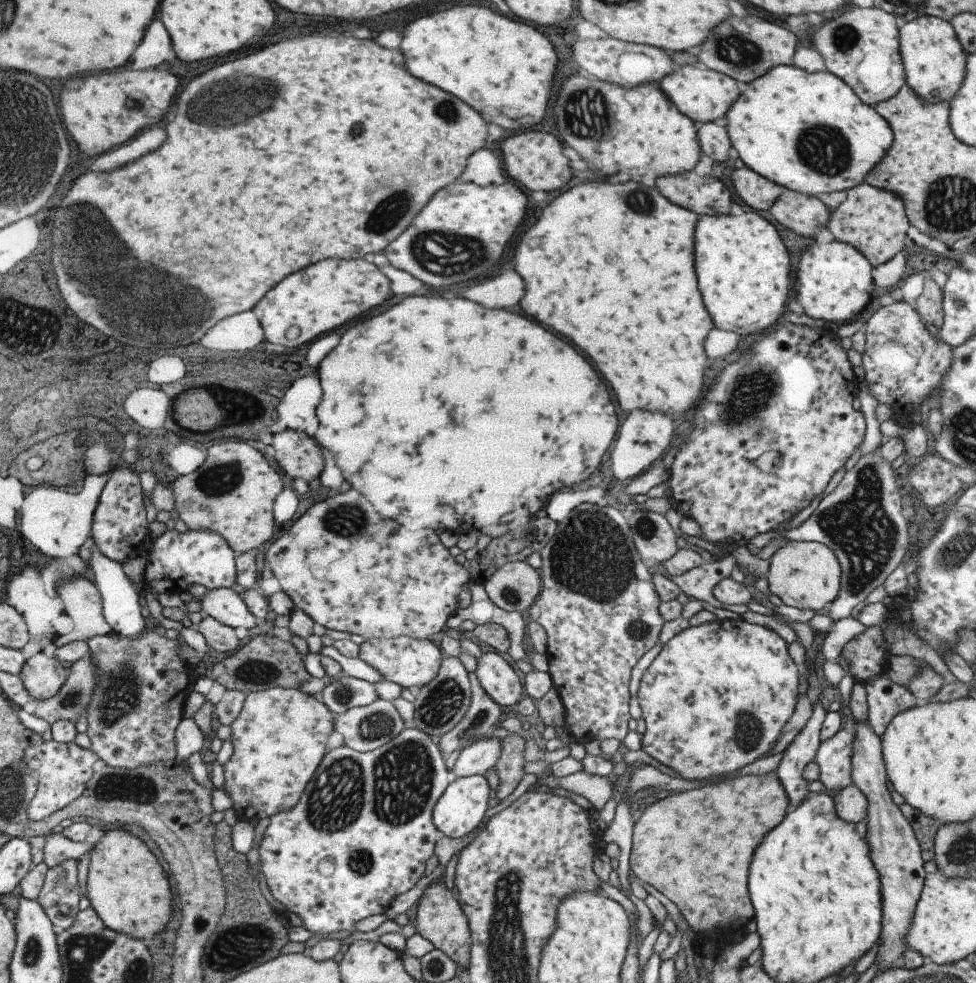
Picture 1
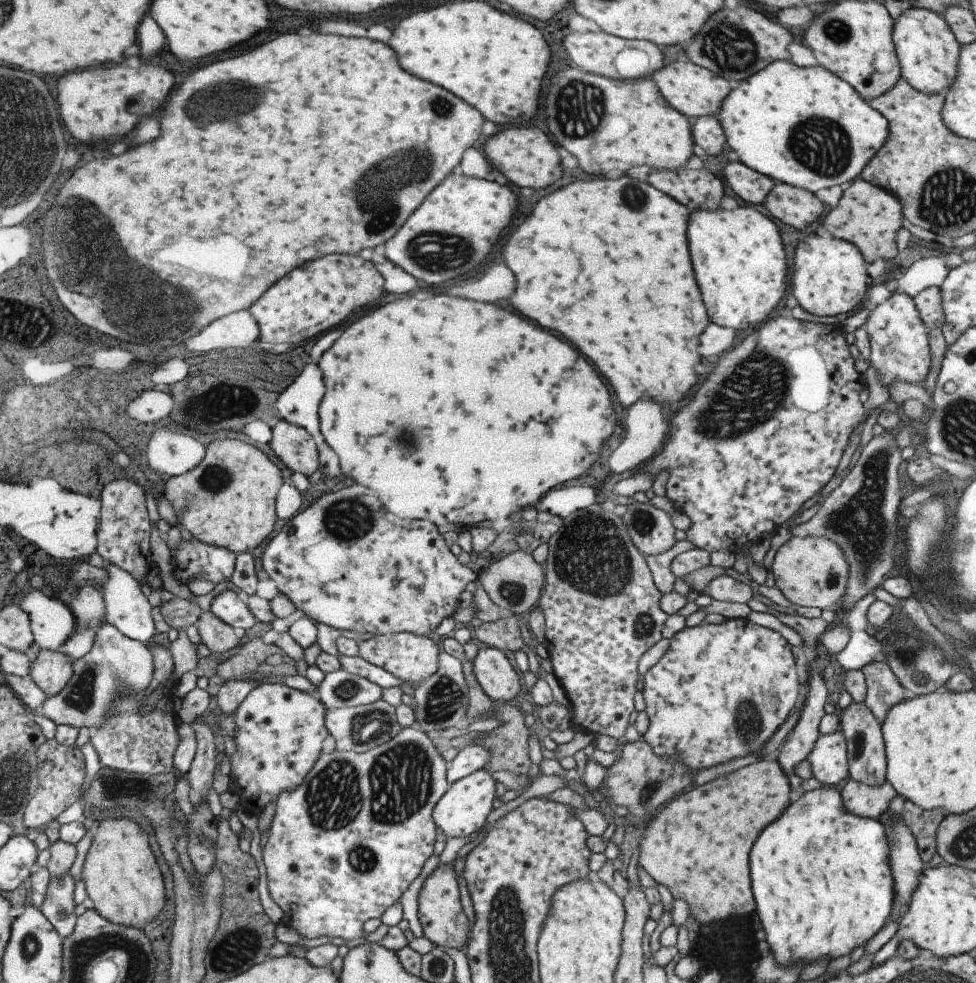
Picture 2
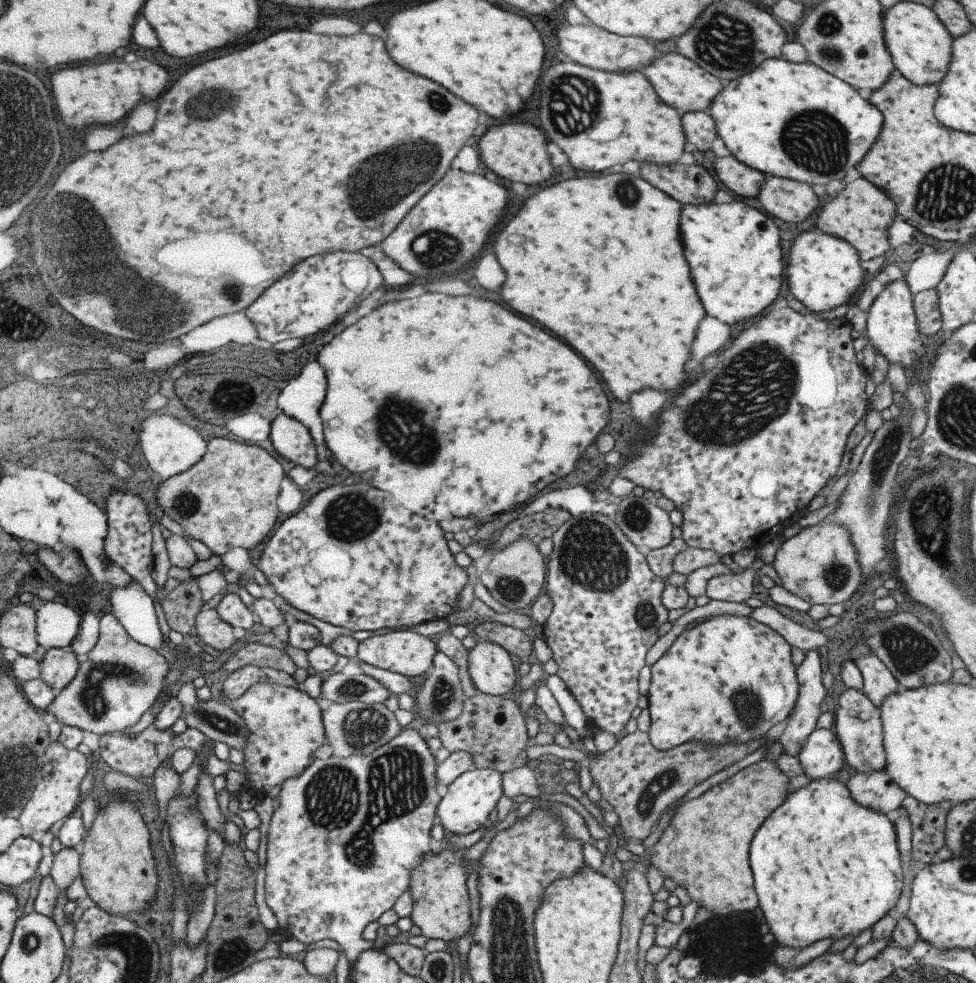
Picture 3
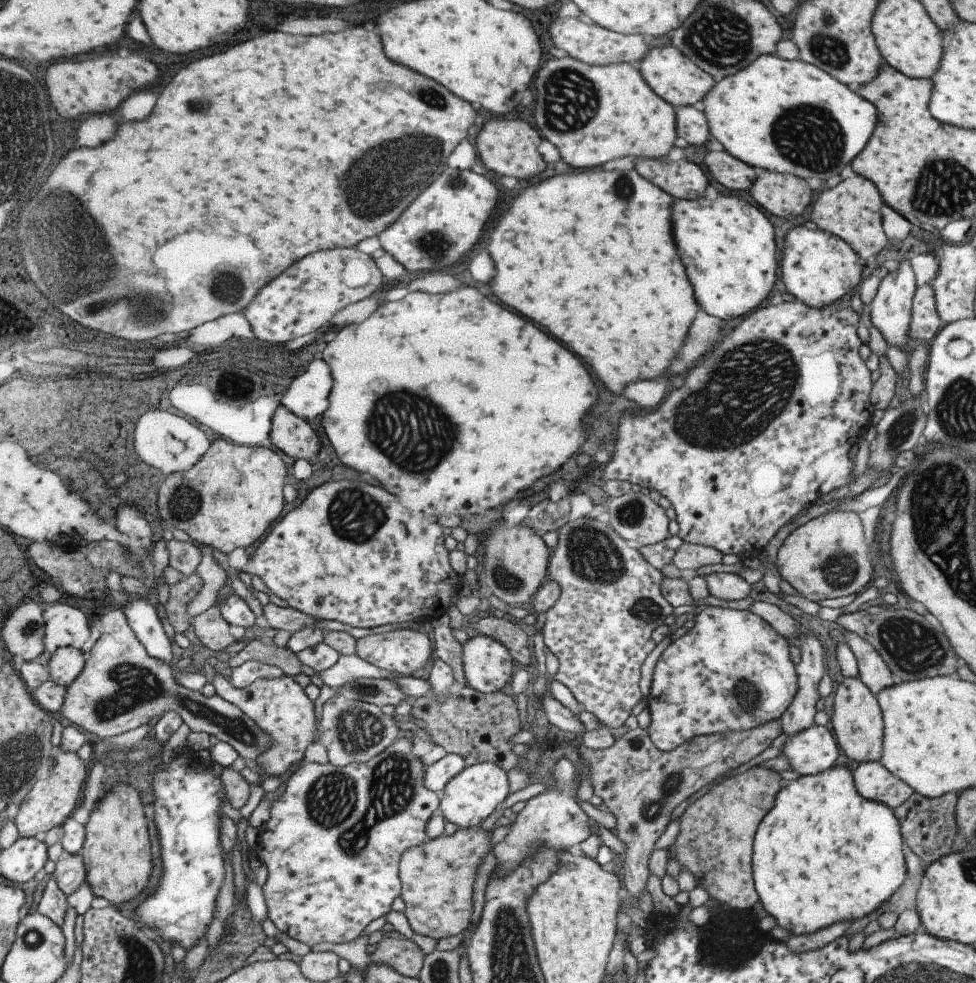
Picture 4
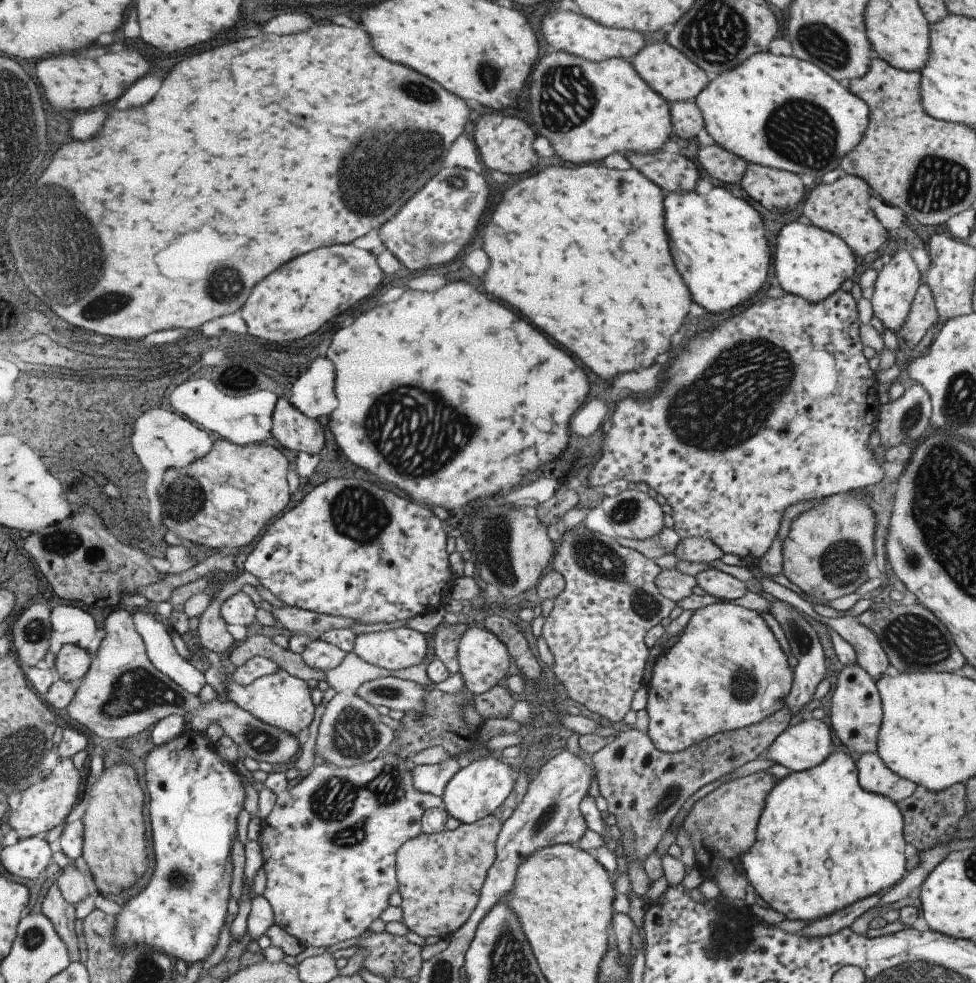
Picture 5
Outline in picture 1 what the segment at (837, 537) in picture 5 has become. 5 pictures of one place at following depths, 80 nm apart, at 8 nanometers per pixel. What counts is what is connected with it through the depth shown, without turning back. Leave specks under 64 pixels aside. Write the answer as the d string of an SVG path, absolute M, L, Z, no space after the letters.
M789 541L768 558L765 578L770 597L776 597L778 603L815 612L825 608L837 596L840 566L833 551L817 541Z

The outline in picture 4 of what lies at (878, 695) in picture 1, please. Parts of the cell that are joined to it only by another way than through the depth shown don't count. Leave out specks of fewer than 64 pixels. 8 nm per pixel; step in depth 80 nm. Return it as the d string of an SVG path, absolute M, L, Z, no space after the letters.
M849 631L843 638L854 654L859 680L873 696L877 696L880 690L896 683L880 654L875 652L870 643Z

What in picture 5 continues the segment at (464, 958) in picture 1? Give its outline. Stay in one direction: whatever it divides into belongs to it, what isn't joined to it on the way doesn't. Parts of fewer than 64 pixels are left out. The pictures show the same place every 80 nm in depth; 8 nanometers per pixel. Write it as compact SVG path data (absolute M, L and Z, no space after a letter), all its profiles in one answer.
M495 816L476 823L460 824L452 831L433 834L421 834L406 842L397 857L397 872L400 881L401 907L404 912L404 924L409 930L423 938L437 936L443 938L454 935L468 920L480 904L480 896L484 884L488 880L488 872L495 862L495 848L499 822Z

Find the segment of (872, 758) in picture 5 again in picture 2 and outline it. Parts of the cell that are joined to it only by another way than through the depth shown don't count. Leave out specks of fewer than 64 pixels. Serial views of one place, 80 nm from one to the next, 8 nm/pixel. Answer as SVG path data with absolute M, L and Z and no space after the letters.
M850 779L840 790L843 808L849 814L868 819L877 819L883 811L887 811L895 795L896 792L886 780L881 786L870 787Z

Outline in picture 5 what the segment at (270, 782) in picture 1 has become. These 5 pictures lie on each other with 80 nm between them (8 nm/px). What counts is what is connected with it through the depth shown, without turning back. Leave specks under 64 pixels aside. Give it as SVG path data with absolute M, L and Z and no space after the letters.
M281 669L278 673L258 678L253 684L243 686L232 678L224 684L231 701L249 711L263 723L280 728L281 731L297 736L301 730L311 726L316 702L305 679L297 678Z

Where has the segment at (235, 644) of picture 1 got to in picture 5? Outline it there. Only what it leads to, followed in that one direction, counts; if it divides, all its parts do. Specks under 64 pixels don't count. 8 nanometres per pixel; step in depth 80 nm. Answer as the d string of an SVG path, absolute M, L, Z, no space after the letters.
M245 569L233 580L224 583L224 587L212 598L211 606L203 613L198 624L198 638L204 652L210 657L225 652L235 644L235 637L229 632L228 622L222 615L222 604L243 590L243 584L256 589L261 582Z

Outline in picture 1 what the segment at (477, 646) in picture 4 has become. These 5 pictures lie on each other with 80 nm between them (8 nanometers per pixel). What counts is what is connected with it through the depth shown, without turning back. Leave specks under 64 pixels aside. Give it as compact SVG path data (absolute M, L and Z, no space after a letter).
M484 653L477 661L476 673L489 698L497 706L511 706L522 696L524 688L521 688L519 678L499 653Z

